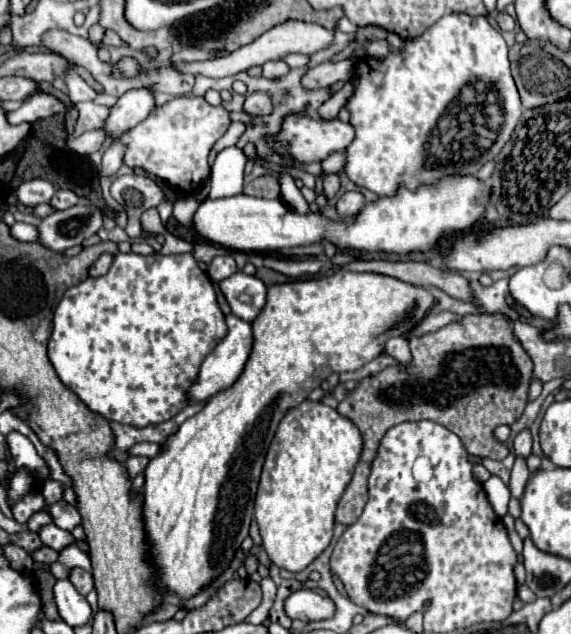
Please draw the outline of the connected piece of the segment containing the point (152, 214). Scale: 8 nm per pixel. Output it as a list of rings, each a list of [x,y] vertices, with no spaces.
[[[146,209],[146,213],[142,213],[142,229],[148,231],[148,233],[156,233],[156,235],[164,235],[168,237],[168,231],[164,229],[162,221],[160,221],[160,215],[156,209]]]

